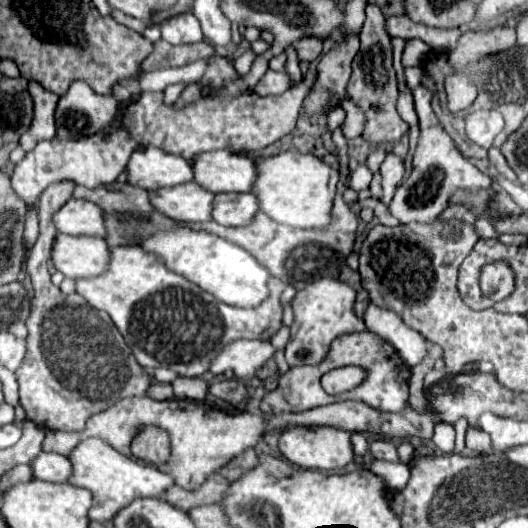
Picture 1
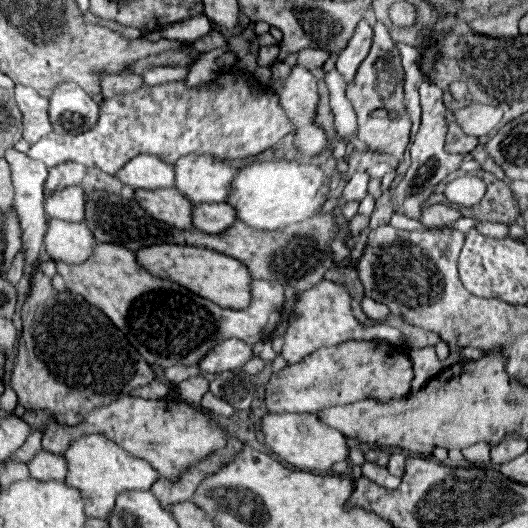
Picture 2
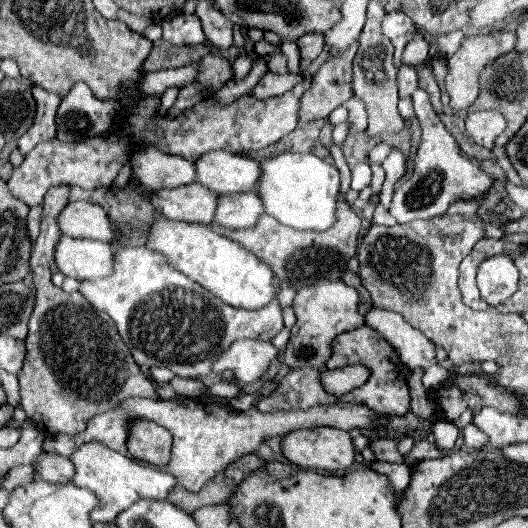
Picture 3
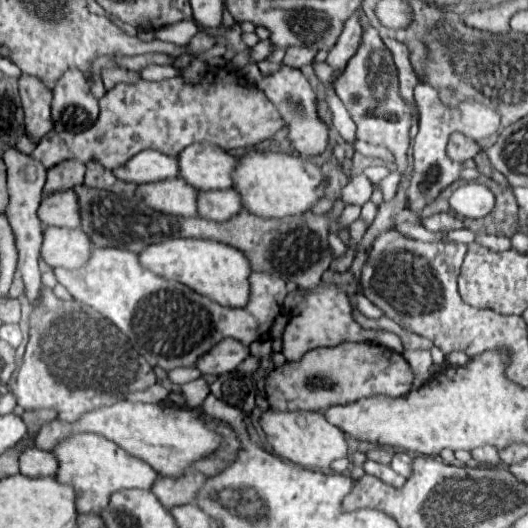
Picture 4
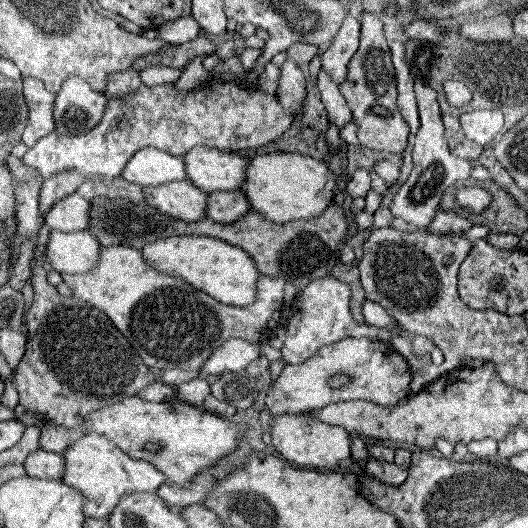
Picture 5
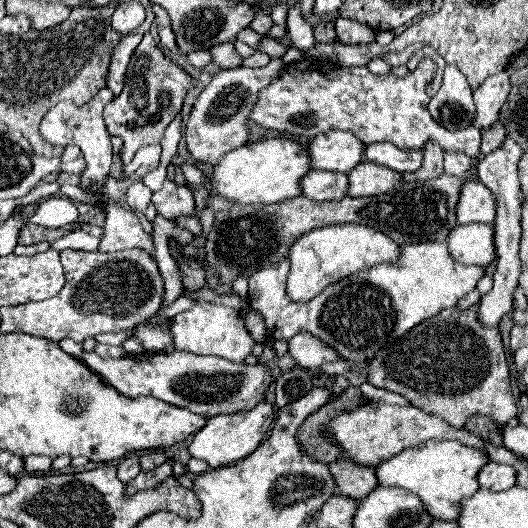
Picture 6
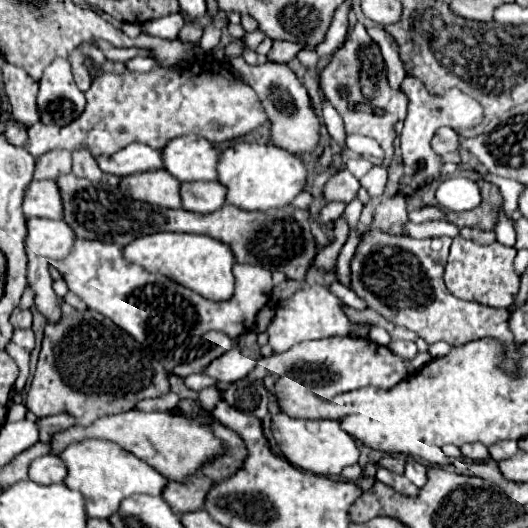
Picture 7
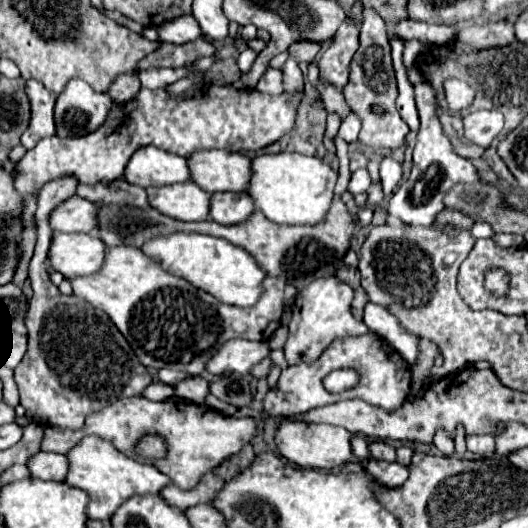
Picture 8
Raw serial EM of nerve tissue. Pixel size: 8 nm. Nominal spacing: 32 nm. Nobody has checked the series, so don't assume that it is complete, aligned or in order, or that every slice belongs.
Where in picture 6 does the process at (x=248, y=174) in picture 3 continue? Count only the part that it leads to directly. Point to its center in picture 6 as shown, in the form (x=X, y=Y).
(x=335, y=151)

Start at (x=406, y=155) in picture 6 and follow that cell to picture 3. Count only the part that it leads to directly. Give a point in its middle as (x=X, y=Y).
(x=152, y=169)

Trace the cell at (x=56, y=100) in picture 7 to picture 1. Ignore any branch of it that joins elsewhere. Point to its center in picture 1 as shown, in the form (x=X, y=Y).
(x=81, y=114)

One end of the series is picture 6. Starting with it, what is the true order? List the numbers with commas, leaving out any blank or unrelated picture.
6, 7, 4, 2, 5, 8, 1, 3

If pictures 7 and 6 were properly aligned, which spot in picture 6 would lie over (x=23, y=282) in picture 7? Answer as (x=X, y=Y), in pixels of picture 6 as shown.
(x=520, y=278)

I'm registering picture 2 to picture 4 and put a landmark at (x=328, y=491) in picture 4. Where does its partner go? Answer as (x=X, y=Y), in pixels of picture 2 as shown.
(x=326, y=494)

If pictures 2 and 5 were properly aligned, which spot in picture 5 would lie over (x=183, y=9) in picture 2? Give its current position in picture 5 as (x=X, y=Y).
(x=174, y=11)

